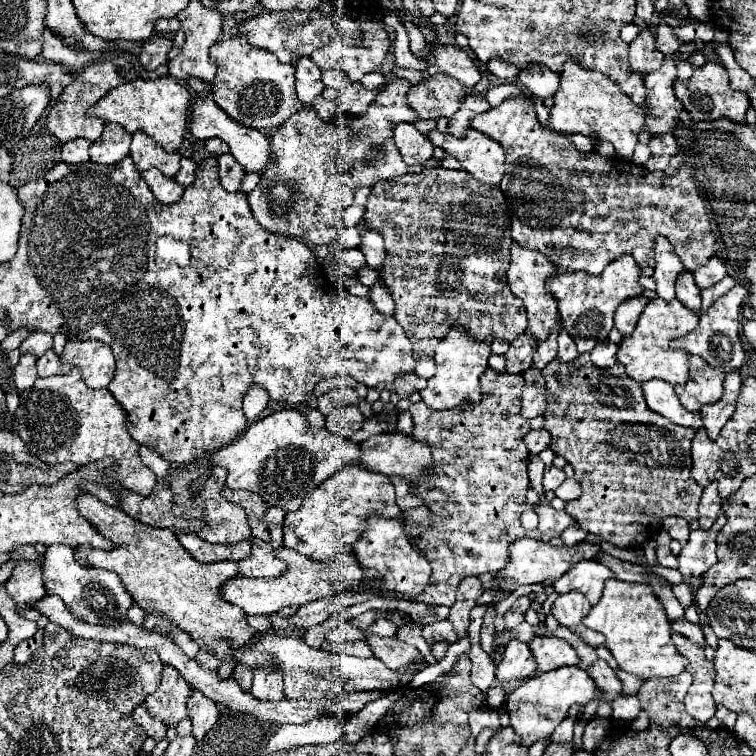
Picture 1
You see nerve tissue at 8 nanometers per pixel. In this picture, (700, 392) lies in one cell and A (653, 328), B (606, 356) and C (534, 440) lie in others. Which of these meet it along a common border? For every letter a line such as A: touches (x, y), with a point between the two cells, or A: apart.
A: touches (688, 374)
B: apart
C: apart

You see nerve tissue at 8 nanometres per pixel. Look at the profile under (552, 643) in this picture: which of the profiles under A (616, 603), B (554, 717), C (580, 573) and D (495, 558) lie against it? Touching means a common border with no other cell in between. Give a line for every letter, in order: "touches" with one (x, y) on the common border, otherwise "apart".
A: apart
B: touches (556, 668)
C: apart
D: apart

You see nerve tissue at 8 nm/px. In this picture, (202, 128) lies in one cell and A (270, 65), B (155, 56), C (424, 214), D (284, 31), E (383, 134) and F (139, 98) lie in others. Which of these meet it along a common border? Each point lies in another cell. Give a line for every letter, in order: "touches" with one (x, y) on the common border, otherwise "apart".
A: touches (233, 119)
B: apart
C: apart
D: apart
E: touches (271, 154)
F: touches (188, 113)

